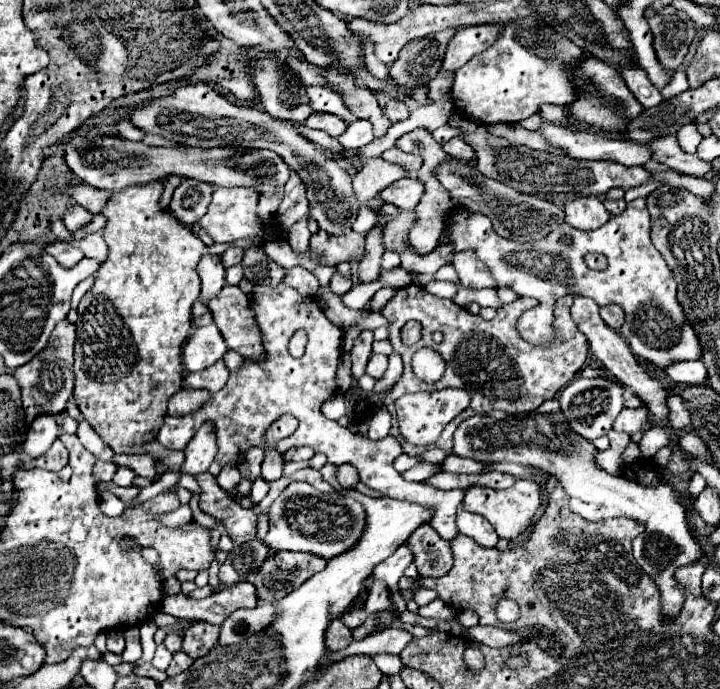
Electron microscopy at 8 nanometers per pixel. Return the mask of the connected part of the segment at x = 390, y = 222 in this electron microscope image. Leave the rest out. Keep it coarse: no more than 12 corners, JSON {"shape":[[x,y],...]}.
{"shape":[[415,211],[387,215],[385,249],[401,253],[411,247],[407,237]]}

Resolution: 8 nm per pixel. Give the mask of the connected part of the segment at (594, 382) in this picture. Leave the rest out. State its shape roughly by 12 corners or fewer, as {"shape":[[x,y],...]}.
{"shape":[[575,379],[559,395],[571,429],[607,435],[623,409],[621,383]]}

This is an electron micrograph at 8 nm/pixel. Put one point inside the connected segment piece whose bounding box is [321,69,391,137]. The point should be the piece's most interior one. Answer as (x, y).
(360, 102)

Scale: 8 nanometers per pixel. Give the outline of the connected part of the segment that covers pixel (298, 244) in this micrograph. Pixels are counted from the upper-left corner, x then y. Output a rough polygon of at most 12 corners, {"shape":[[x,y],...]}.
{"shape":[[299,219],[289,229],[289,245],[297,253],[307,253],[309,229]]}

